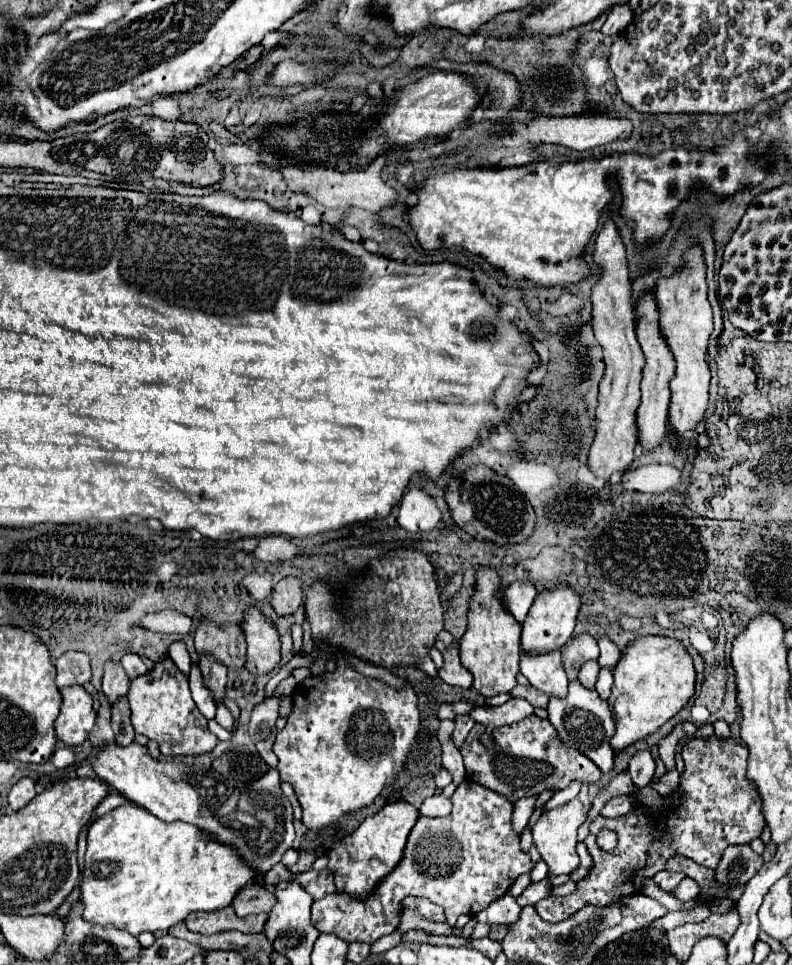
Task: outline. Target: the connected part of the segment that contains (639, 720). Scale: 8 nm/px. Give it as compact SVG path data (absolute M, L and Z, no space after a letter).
M649 635L633 641L617 663L617 669L613 669L613 677L615 683L609 703L615 721L615 735L611 737L615 753L657 733L659 727L677 715L695 693L693 661L679 641L667 637Z

